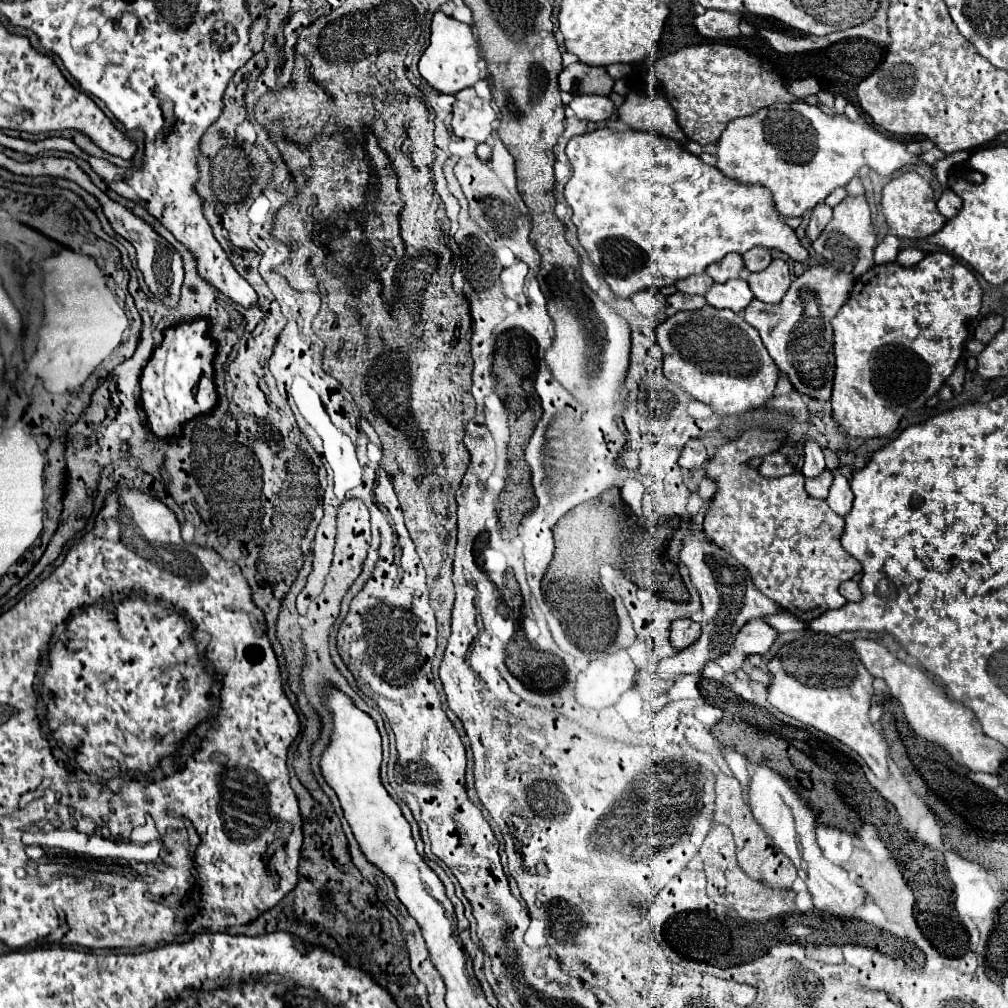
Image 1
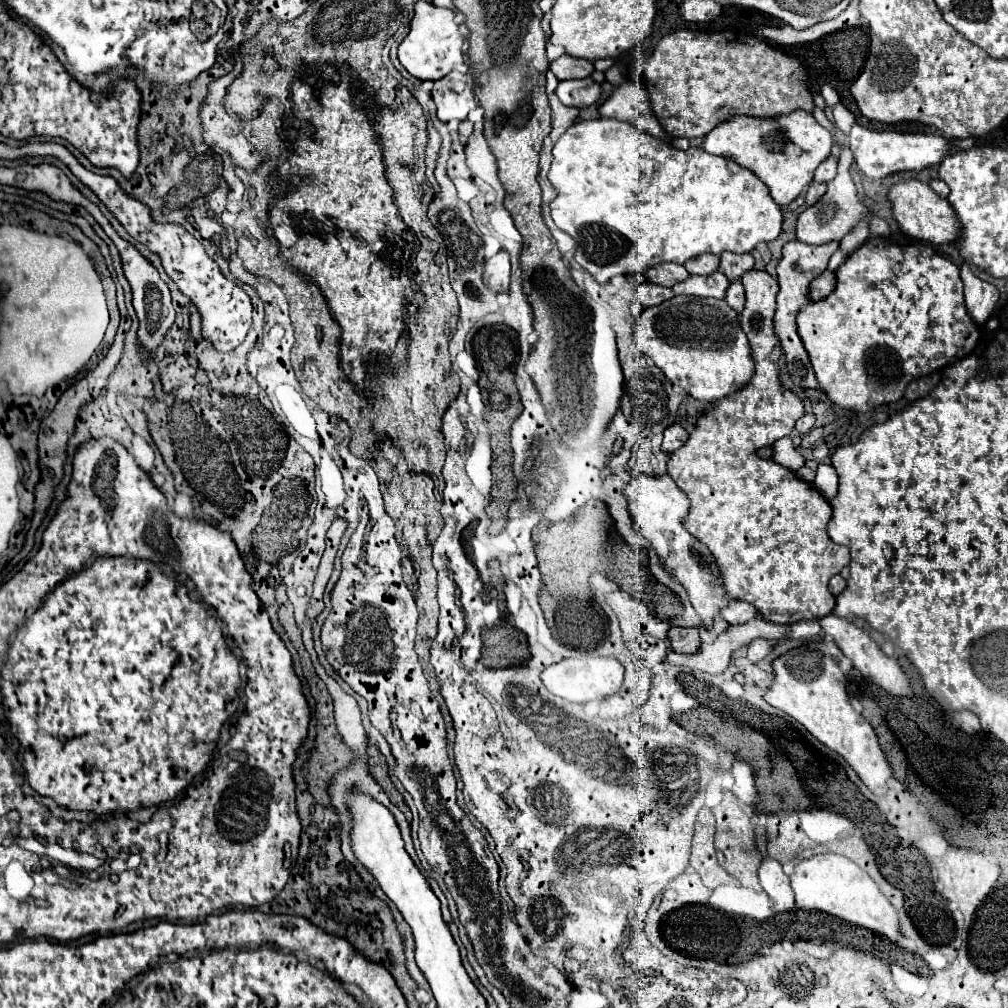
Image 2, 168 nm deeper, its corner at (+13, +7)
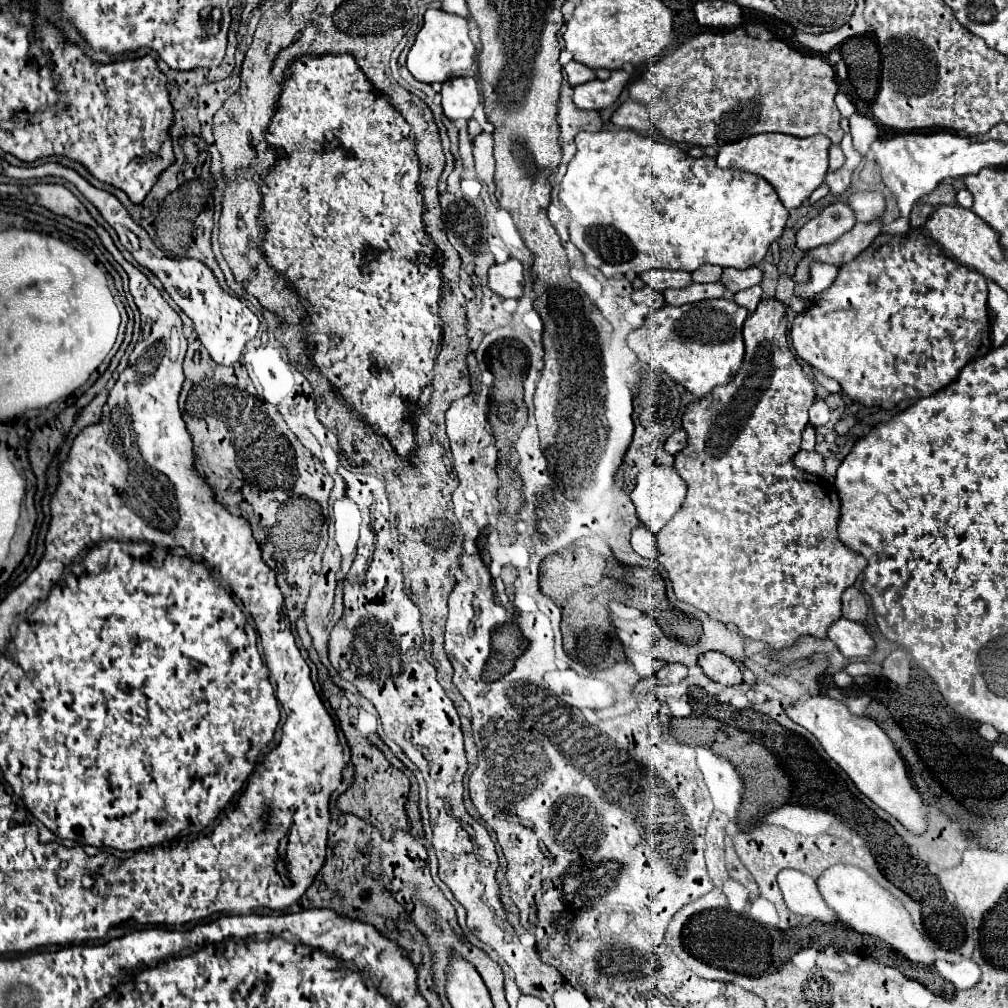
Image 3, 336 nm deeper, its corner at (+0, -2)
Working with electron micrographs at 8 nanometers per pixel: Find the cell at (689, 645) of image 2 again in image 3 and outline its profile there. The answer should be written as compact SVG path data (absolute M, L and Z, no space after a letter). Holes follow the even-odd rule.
M708 651L698 657L698 665L716 683L722 683L722 685L742 683L742 673L740 673L738 665L730 657L726 657L724 653Z

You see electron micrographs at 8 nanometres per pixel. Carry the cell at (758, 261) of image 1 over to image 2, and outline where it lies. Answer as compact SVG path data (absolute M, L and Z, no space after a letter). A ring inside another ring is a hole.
M723 252L719 262L719 270L729 278L729 282L739 280L747 270L753 268L755 260L751 254L733 254L733 252Z

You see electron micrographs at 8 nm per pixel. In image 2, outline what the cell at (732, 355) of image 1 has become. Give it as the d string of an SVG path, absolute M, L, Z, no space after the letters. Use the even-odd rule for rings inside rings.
M673 296L659 306L643 308L633 328L633 342L663 370L667 380L701 402L713 402L737 392L749 382L755 370L737 312L725 300Z

